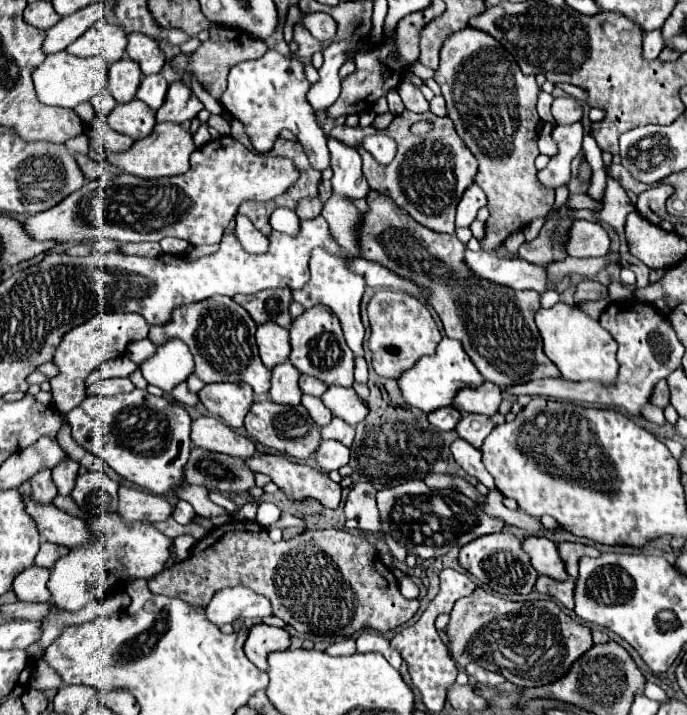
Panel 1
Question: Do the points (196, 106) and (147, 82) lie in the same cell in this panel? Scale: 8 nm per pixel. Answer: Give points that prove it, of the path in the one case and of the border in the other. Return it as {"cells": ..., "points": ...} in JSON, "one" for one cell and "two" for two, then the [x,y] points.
{"cells":"two","points":[[156,112],[164,104],[169,84]]}

